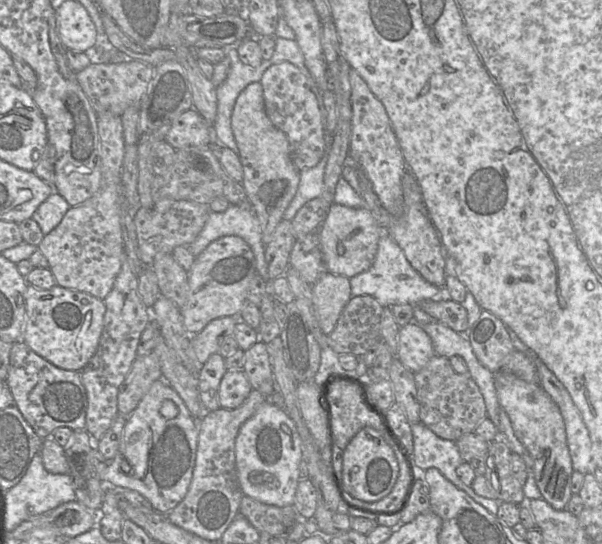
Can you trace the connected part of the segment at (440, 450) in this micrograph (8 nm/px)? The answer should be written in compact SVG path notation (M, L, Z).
M421 422L411 424L413 435L413 453L410 455L413 465L422 474L428 468L438 469L443 476L463 489L475 502L488 507L496 516L499 501L479 496L471 486L465 485L457 476L456 469L463 462L456 441L440 438Z

